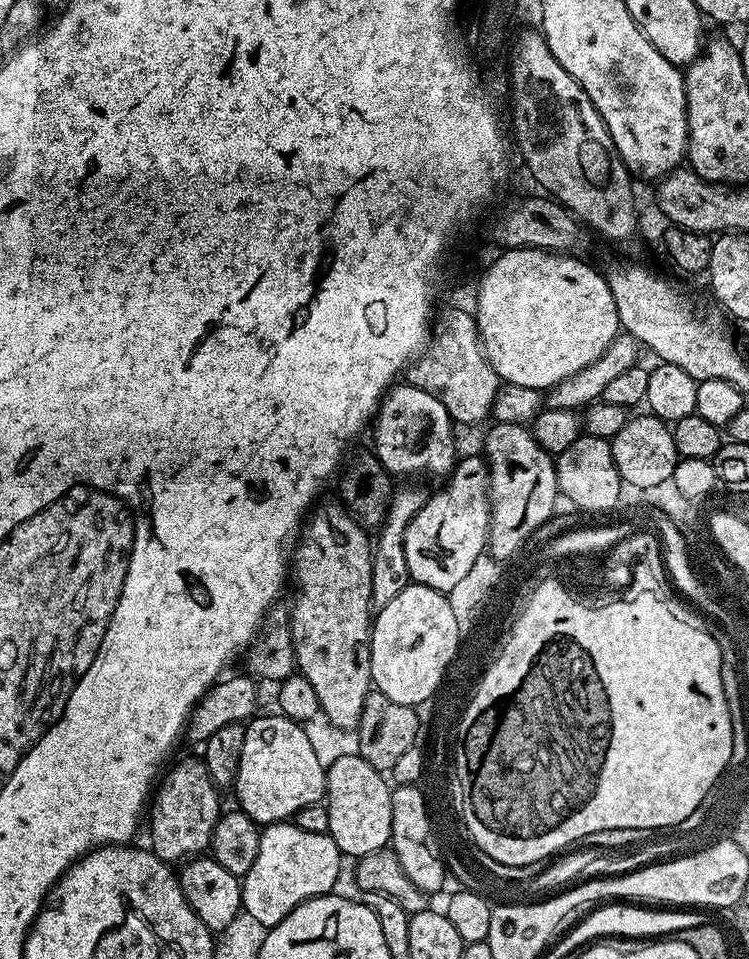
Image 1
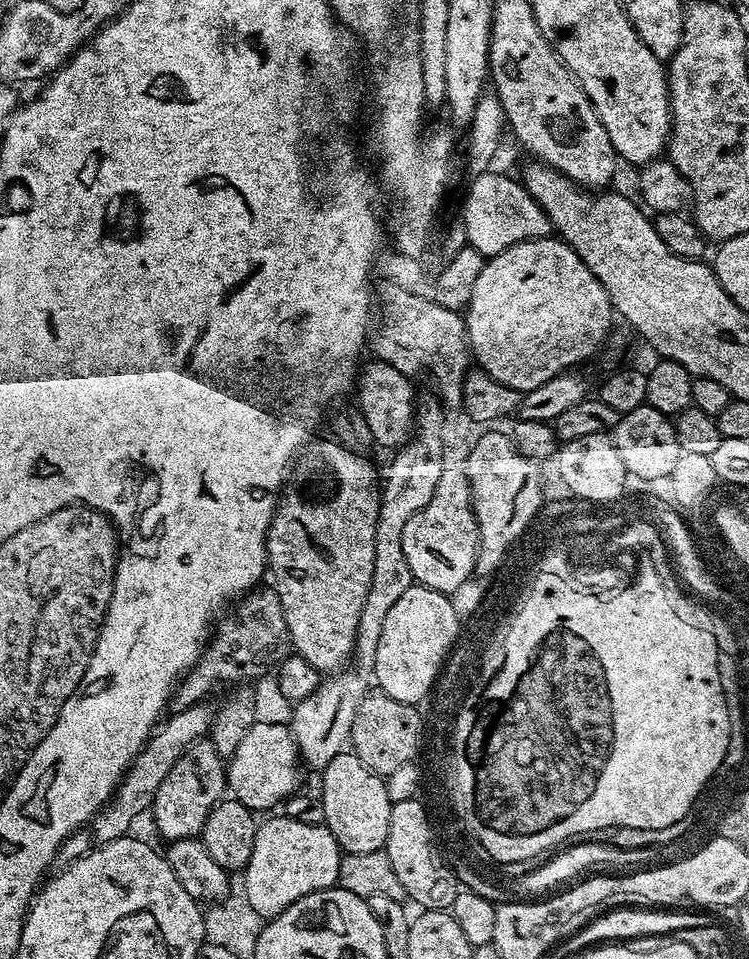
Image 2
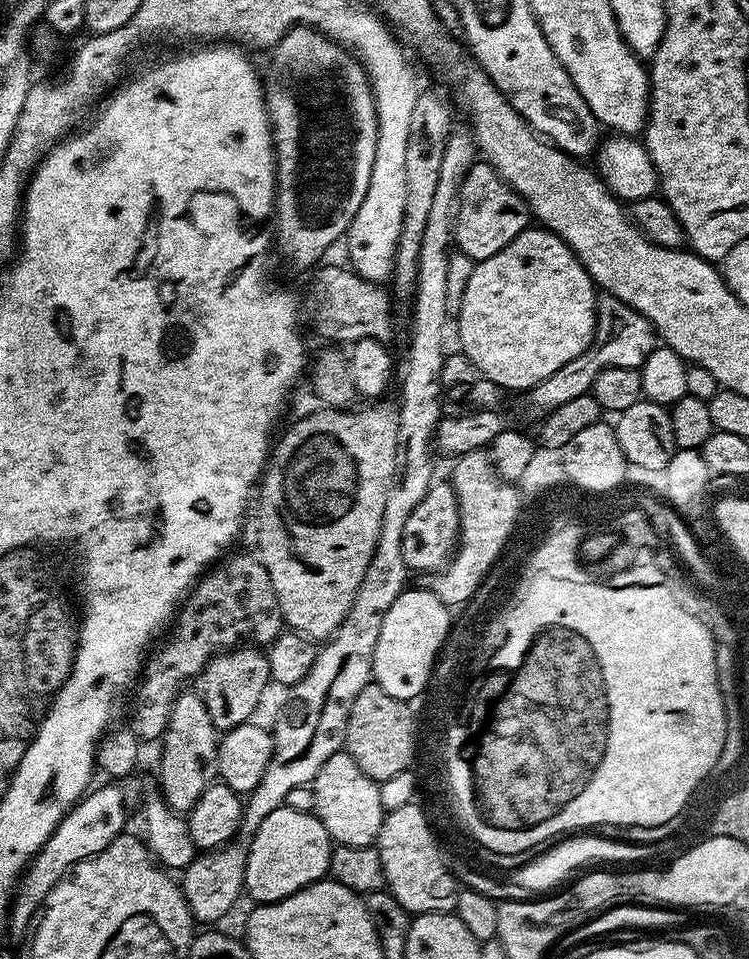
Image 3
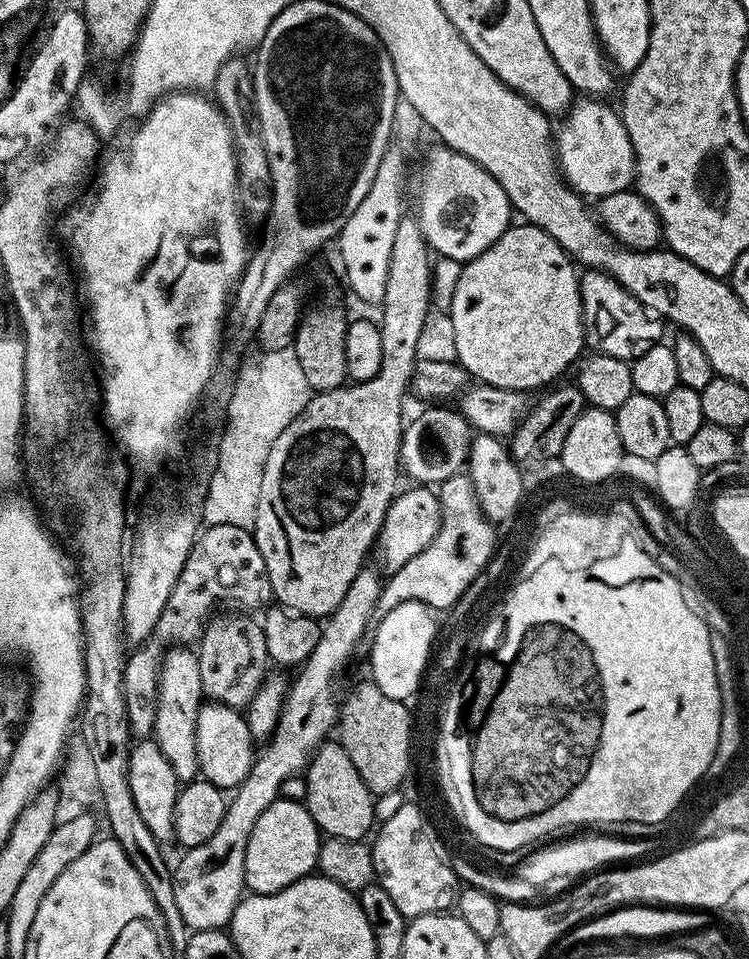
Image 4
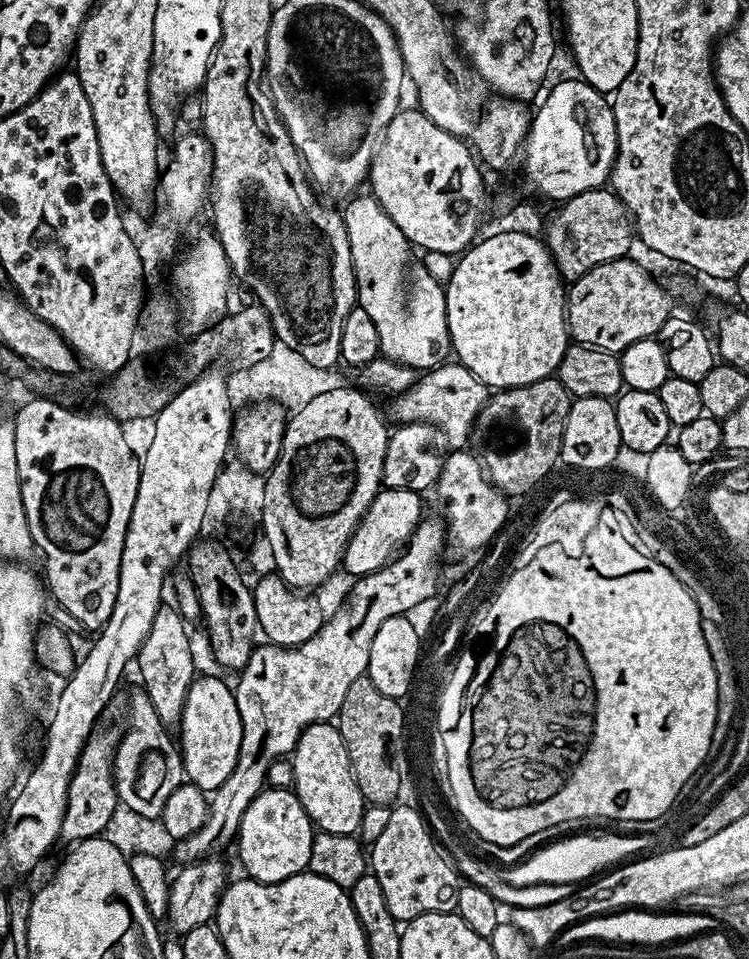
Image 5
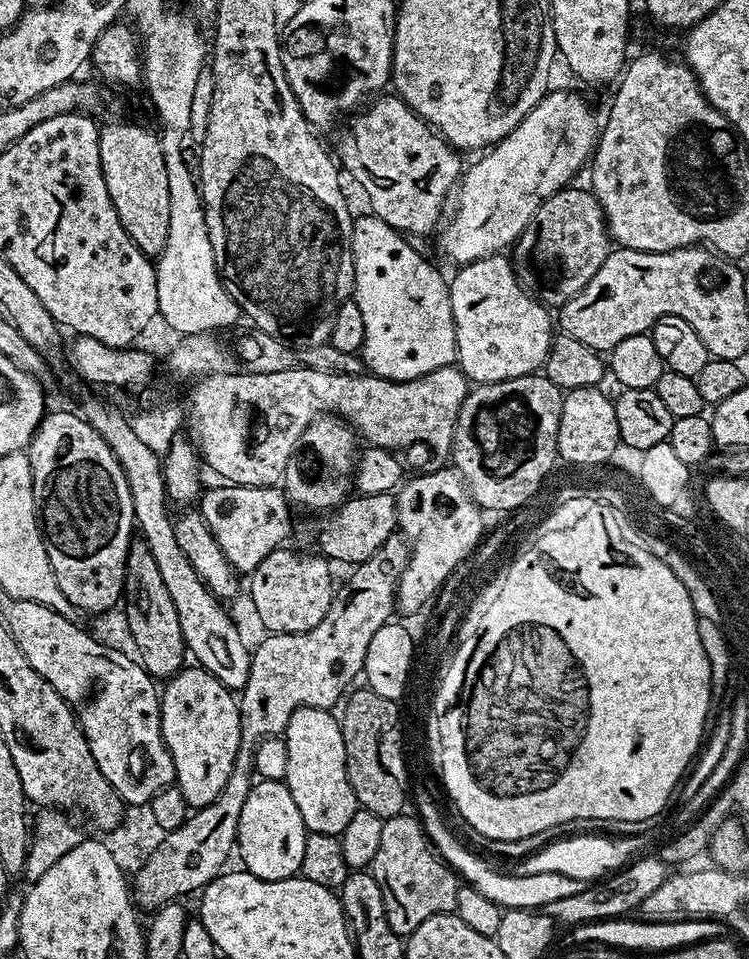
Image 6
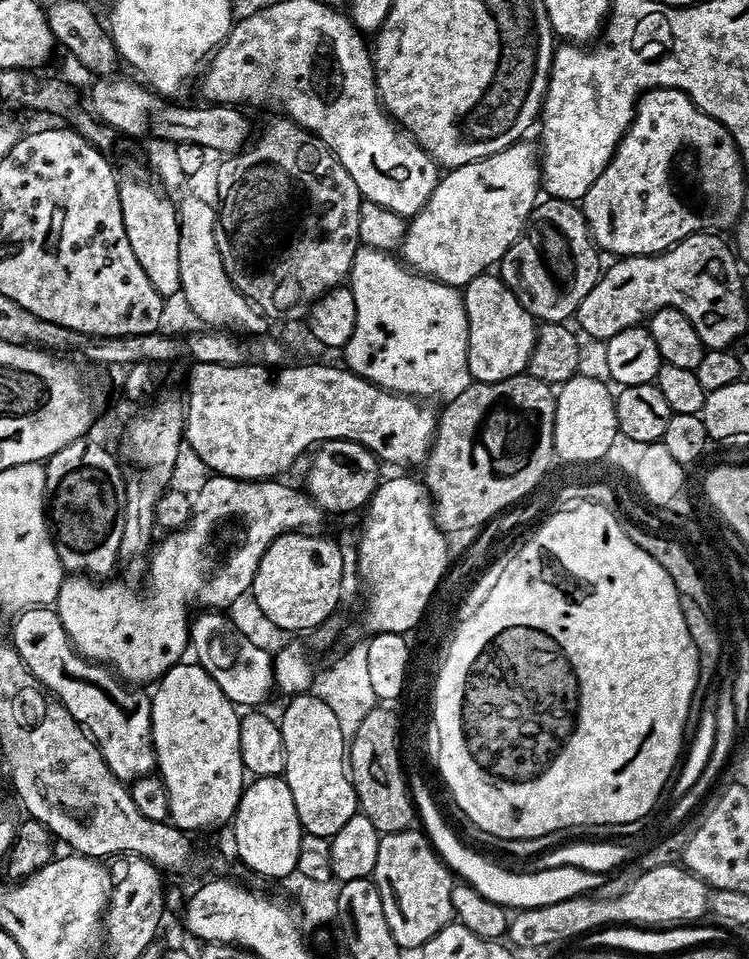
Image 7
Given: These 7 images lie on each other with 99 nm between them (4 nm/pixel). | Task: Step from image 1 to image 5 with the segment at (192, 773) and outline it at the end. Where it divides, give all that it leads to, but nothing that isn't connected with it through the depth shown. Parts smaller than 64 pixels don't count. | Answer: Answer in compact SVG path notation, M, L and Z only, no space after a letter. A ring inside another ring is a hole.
M161 606L158 614L154 614L154 626L150 626L150 634L146 634L134 661L134 668L140 671L140 680L144 683L142 690L150 702L154 702L154 710L158 710L158 718L166 726L179 725L188 688L198 672L192 661L192 640L187 627L175 607Z

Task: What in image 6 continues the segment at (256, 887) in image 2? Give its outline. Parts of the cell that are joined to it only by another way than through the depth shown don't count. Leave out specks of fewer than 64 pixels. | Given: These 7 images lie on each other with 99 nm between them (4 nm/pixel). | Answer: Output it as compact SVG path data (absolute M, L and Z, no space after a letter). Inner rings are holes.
M260 780L253 783L250 794L242 805L242 818L238 818L236 831L236 848L238 856L244 859L243 867L263 880L285 880L299 873L302 866L302 850L306 829L302 822L302 814L298 814L298 806L294 806L294 798L287 784L278 780Z

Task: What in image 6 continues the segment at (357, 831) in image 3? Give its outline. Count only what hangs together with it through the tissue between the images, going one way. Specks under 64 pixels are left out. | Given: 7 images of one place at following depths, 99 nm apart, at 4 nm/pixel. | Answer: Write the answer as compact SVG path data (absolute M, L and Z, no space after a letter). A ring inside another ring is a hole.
M311 706L290 714L290 722L282 733L286 742L283 783L287 784L308 832L339 836L346 826L350 826L350 818L354 818L358 805L346 774L346 746L340 729L341 721L332 715L327 708Z

